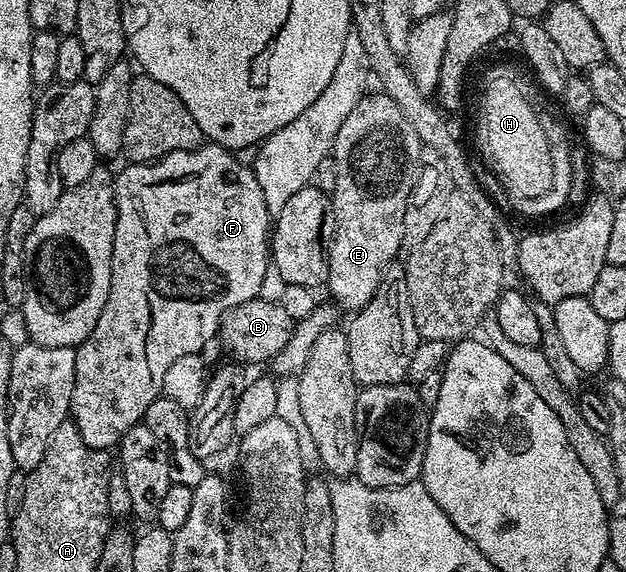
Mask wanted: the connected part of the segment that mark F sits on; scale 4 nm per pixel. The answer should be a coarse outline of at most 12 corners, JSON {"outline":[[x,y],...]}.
{"outline":[[217,145],[114,175],[69,418],[109,452],[259,298],[272,216]]}

